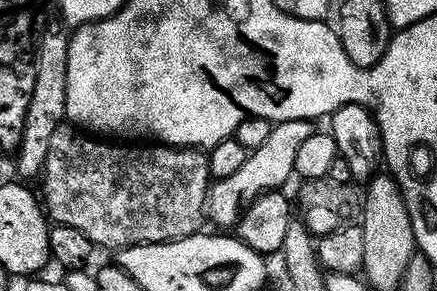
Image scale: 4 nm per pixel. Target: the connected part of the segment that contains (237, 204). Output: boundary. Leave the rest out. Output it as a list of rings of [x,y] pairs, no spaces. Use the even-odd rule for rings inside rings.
[[[282,119],[273,122],[270,137],[262,145],[251,148],[245,163],[230,177],[217,179],[208,188],[206,215],[217,223],[217,228],[232,229],[239,221],[244,210],[249,207],[263,191],[283,188],[284,182],[294,175],[294,157],[306,137],[314,134],[314,123],[310,119]]]

